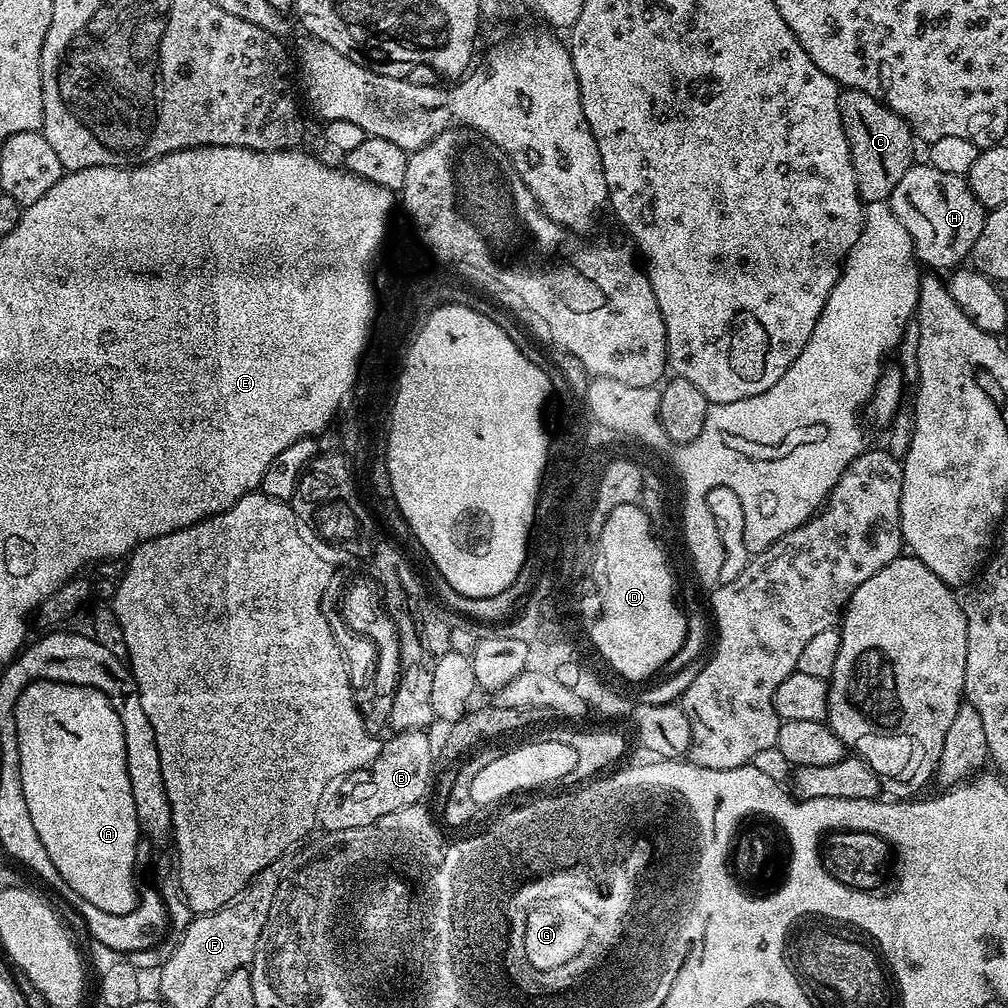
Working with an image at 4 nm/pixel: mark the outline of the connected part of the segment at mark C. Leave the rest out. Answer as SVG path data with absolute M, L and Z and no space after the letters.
M844 88L841 91L840 117L850 146L850 158L860 199L868 204L879 200L887 201L902 176L906 174L906 170L910 170L914 163L912 128L904 117L890 110L887 104L881 104L870 94L853 88Z

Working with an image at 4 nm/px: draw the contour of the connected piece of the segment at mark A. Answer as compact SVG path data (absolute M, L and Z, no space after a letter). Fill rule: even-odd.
M36 682L28 684L16 703L16 733L24 773L22 794L28 799L26 810L30 810L30 822L34 822L34 830L38 830L51 862L71 890L109 914L129 914L137 904L135 848L142 833L126 770L126 745L119 715L112 702L98 690L57 684L51 689L56 729L50 730L47 690ZM100 868L116 868L116 900L100 900Z

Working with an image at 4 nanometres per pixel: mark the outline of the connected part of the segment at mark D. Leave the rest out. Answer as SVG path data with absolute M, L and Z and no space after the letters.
M640 504L618 506L606 518L598 541L598 560L606 568L610 578L610 598L606 600L604 620L596 624L596 644L603 647L603 654L627 675L644 676L661 661L667 663L678 654L688 634L688 617L678 603L678 588L672 585L672 572L668 569L668 560L662 549L652 537L654 527Z

